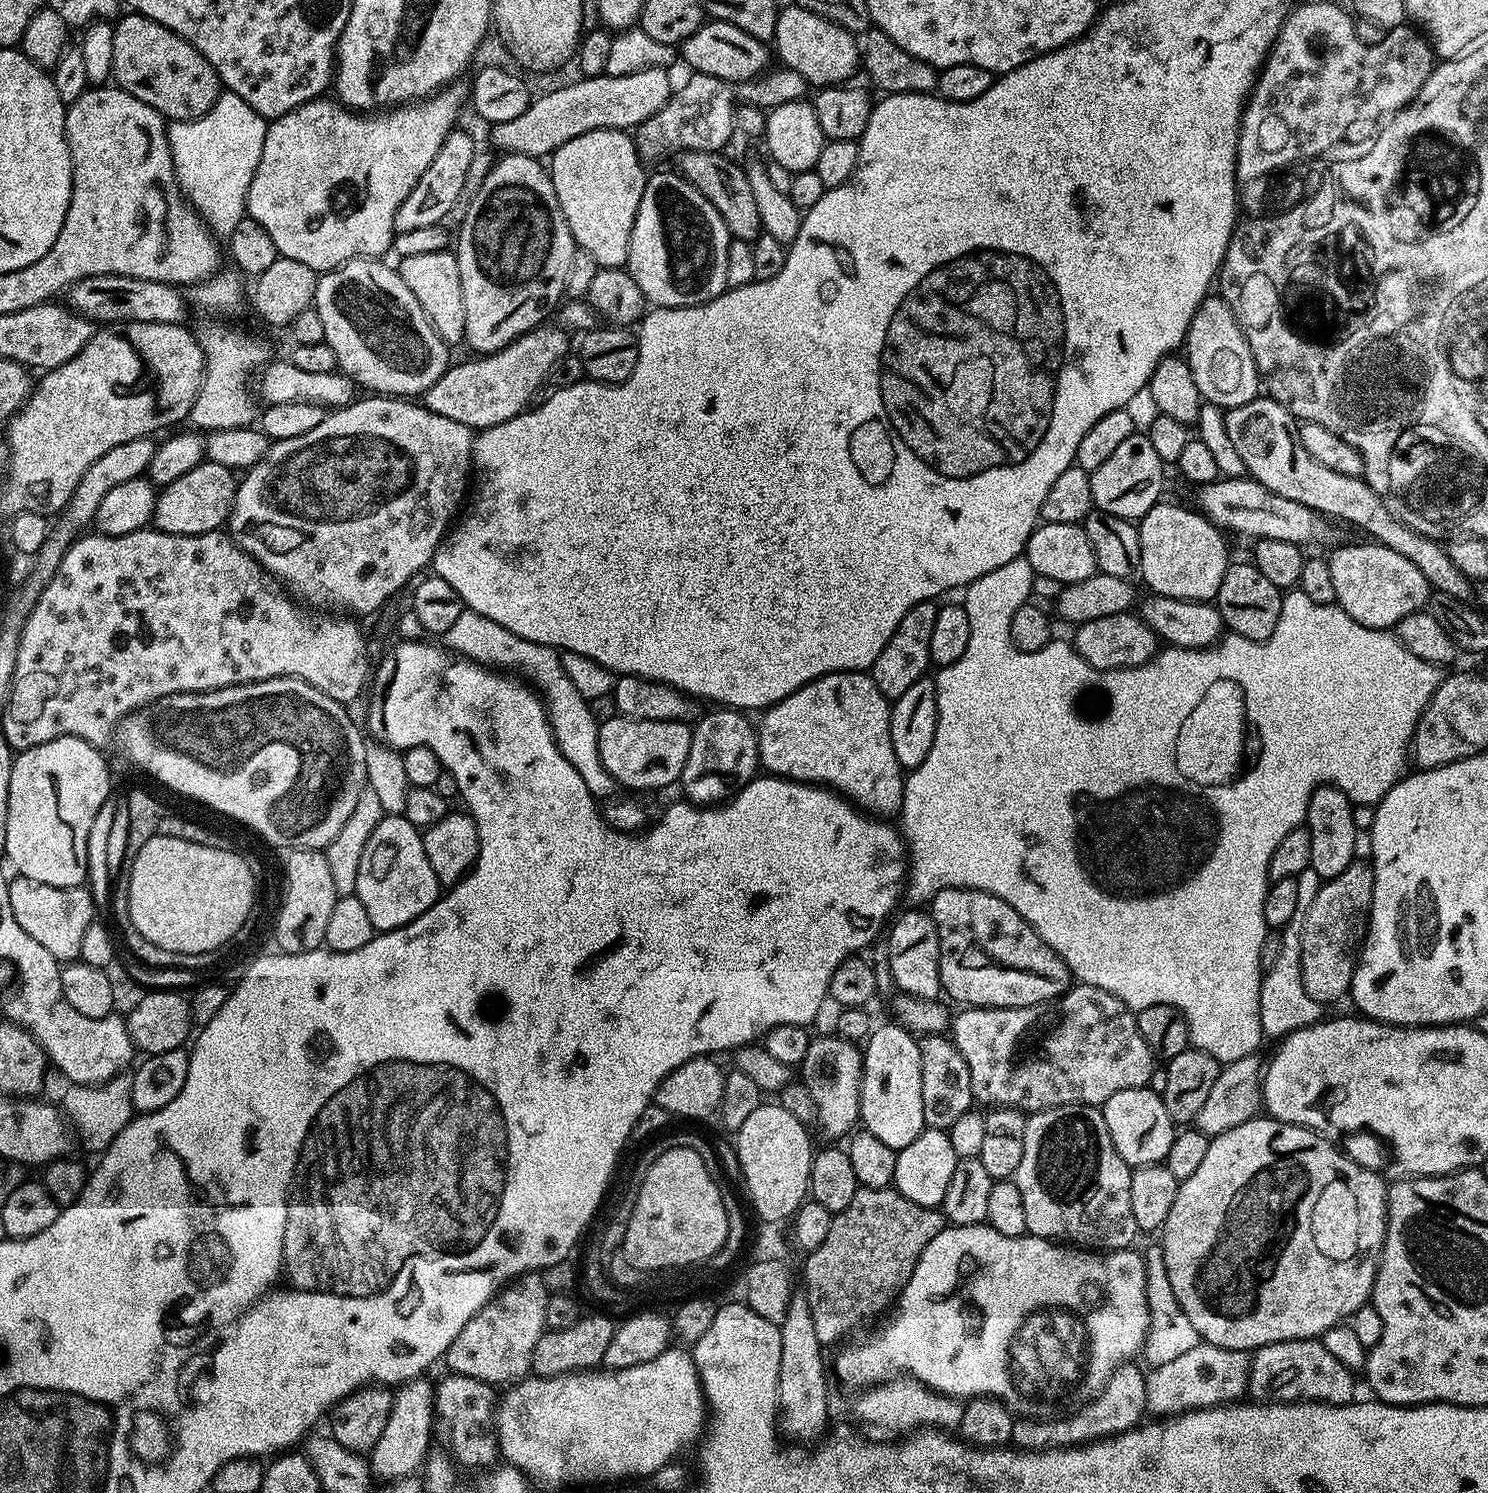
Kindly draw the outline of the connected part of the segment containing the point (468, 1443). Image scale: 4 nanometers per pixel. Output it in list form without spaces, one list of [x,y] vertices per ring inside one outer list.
[[[455,1374],[445,1377],[441,1384],[435,1385],[434,1416],[439,1423],[440,1420],[444,1423],[444,1428],[448,1431],[447,1451],[460,1466],[465,1464],[468,1468],[487,1469],[495,1465],[500,1456],[500,1439],[496,1437],[497,1389],[478,1378]]]

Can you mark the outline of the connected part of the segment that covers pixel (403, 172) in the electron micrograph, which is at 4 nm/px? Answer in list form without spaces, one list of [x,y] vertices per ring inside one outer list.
[[[453,82],[447,88],[433,92],[423,100],[393,106],[387,110],[376,110],[371,114],[346,108],[332,98],[317,98],[308,104],[290,110],[285,116],[271,121],[262,146],[262,158],[258,162],[256,173],[250,182],[247,215],[254,222],[258,222],[258,226],[262,226],[262,230],[266,230],[266,234],[270,234],[280,256],[290,258],[294,262],[302,262],[304,265],[310,266],[310,270],[314,270],[317,274],[332,272],[351,260],[383,257],[385,255],[383,252],[387,248],[389,251],[394,244],[394,237],[397,233],[394,226],[394,214],[398,214],[398,206],[402,206],[402,202],[406,202],[406,194],[410,194],[410,190],[414,190],[414,186],[418,186],[418,178],[422,178],[422,174],[426,174],[426,166],[430,166],[430,162],[434,162],[434,154],[438,154],[438,150],[442,150],[442,142],[446,142],[446,138],[457,127],[456,115],[459,114],[460,107],[463,104],[465,107],[466,104],[466,88],[465,85],[464,88],[462,85],[463,83]]]

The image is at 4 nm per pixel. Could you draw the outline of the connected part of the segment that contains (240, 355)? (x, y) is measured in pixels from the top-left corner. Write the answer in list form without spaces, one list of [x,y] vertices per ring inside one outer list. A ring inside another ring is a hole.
[[[212,324],[198,339],[204,349],[204,381],[198,398],[192,407],[191,423],[200,430],[230,430],[249,427],[257,419],[258,407],[254,392],[248,389],[254,377],[269,363],[268,348],[256,336],[227,328],[224,324]]]

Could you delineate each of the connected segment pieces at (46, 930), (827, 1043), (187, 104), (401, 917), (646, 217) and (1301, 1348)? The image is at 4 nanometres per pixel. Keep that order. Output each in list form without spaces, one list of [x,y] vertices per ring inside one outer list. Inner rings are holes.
[[[13,875],[8,881],[10,894],[10,910],[14,910],[14,918],[18,918],[18,926],[36,939],[42,947],[50,950],[54,958],[61,962],[80,960],[82,937],[86,934],[86,926],[94,923],[98,909],[93,904],[92,893],[87,887],[59,888],[46,886],[46,882],[34,882],[34,878]]]
[[[835,1034],[820,1037],[817,1035],[806,1050],[802,1065],[802,1083],[810,1090],[810,1098],[814,1098],[818,1129],[820,1128],[822,1135],[832,1139],[829,1141],[839,1141],[836,1140],[839,1136],[847,1137],[857,1127],[860,1119],[860,1079],[863,1069],[861,1049],[853,1041],[844,1040]]]
[[[129,11],[127,15],[121,15],[114,24],[112,80],[115,87],[134,94],[134,98],[142,98],[146,106],[154,106],[168,122],[205,116],[216,105],[222,91],[214,66],[174,30],[146,18],[141,12]]]
[[[385,814],[374,826],[374,834],[370,834],[366,850],[362,850],[362,862],[358,862],[354,895],[366,906],[366,914],[377,933],[406,926],[440,899],[442,885],[434,874],[434,866],[430,866],[430,858],[426,858],[421,829],[415,828],[404,815]]]
[[[679,171],[656,172],[644,182],[642,202],[634,218],[628,251],[628,273],[638,282],[645,301],[658,308],[693,308],[695,304],[709,304],[728,288],[726,282],[726,254],[730,237],[722,214],[698,194],[698,190],[680,175]]]
[[[1319,1339],[1274,1342],[1251,1353],[1252,1365],[1248,1375],[1249,1393],[1256,1398],[1271,1397],[1281,1404],[1297,1400],[1315,1400],[1318,1404],[1350,1404],[1356,1392],[1353,1369],[1342,1366]],[[1272,1392],[1272,1396],[1270,1395]]]

